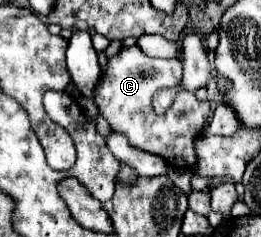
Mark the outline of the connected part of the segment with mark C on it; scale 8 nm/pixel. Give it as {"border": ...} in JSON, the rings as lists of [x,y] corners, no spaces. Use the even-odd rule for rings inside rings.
{"border":[[[138,45],[126,47],[114,57],[108,59],[104,73],[94,89],[94,103],[98,105],[102,117],[110,127],[124,133],[130,145],[140,147],[148,153],[160,155],[168,163],[188,169],[196,165],[194,141],[202,125],[210,117],[210,101],[196,99],[194,93],[182,91],[170,105],[164,115],[154,113],[152,95],[162,87],[176,87],[182,79],[182,61],[180,59],[152,59],[142,53]]]}

